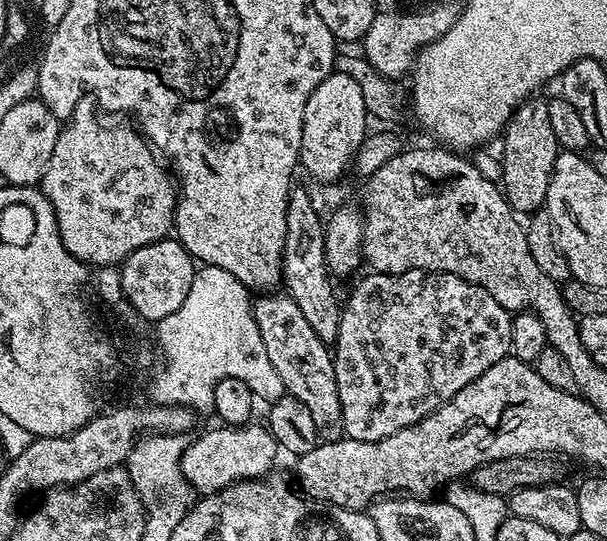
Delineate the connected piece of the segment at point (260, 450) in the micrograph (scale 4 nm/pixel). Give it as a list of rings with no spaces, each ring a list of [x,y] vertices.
[[[252,421],[242,427],[219,425],[216,431],[200,437],[196,443],[188,442],[183,448],[181,469],[196,492],[211,495],[233,483],[246,479],[261,479],[272,470],[275,454],[280,454],[281,448],[266,426],[257,425]]]

